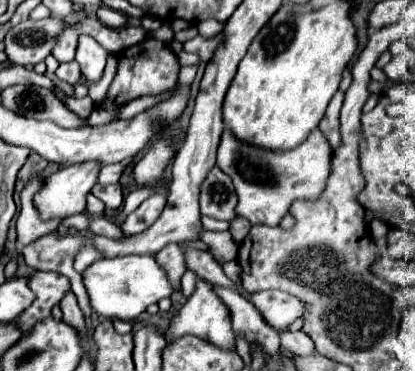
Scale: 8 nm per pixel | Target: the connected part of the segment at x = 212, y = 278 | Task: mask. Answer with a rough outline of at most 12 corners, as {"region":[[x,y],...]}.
{"region":[[184,249],[186,263],[212,285],[228,287],[246,297],[246,289],[230,281],[206,251]]}

